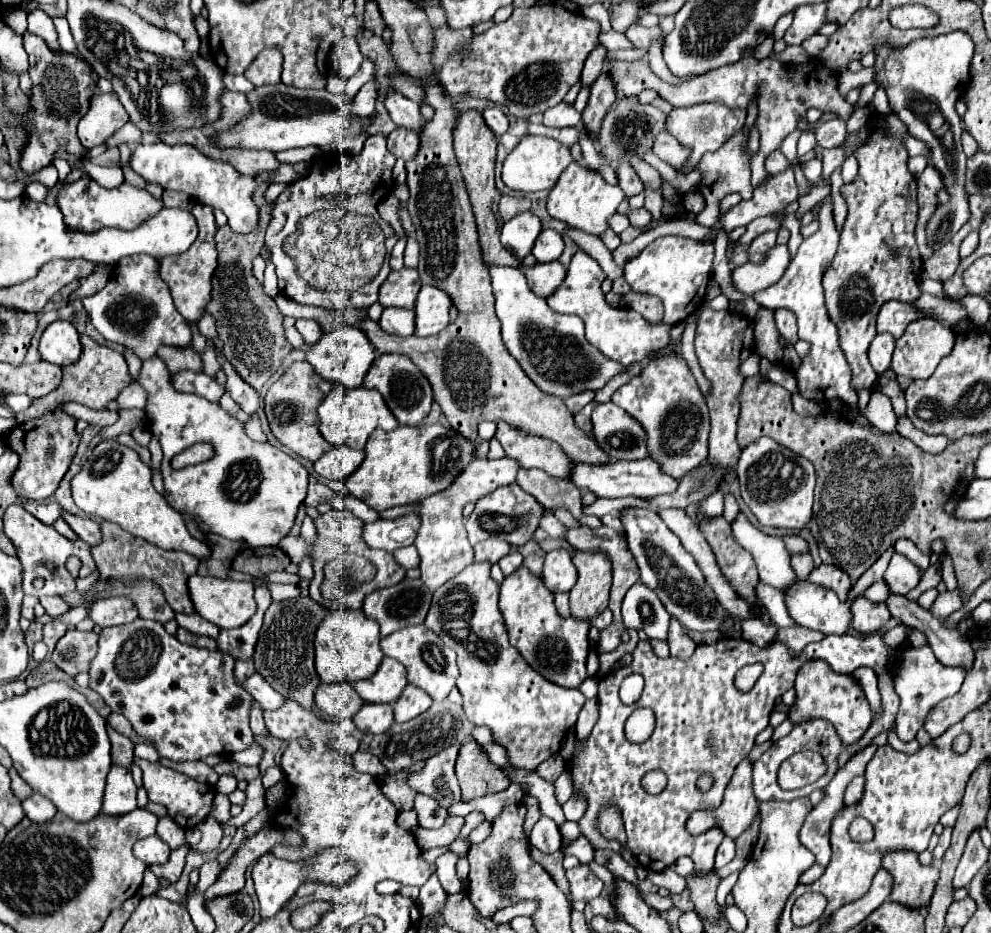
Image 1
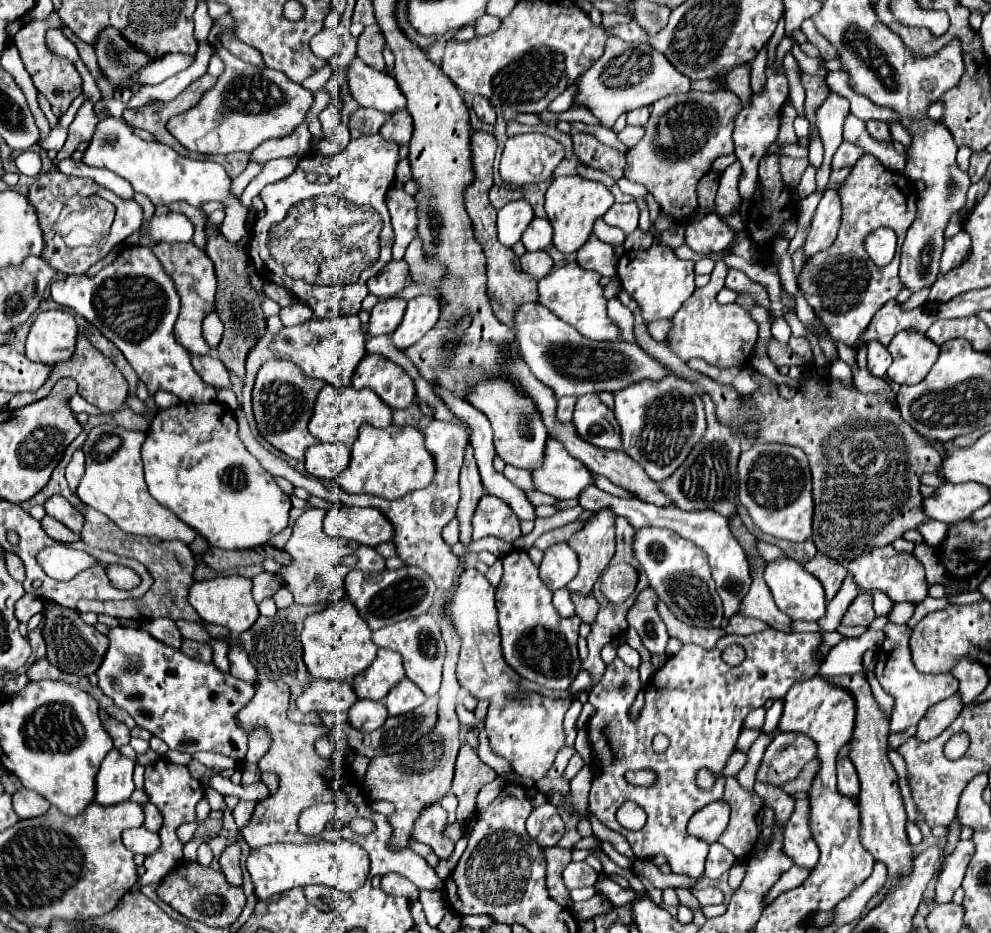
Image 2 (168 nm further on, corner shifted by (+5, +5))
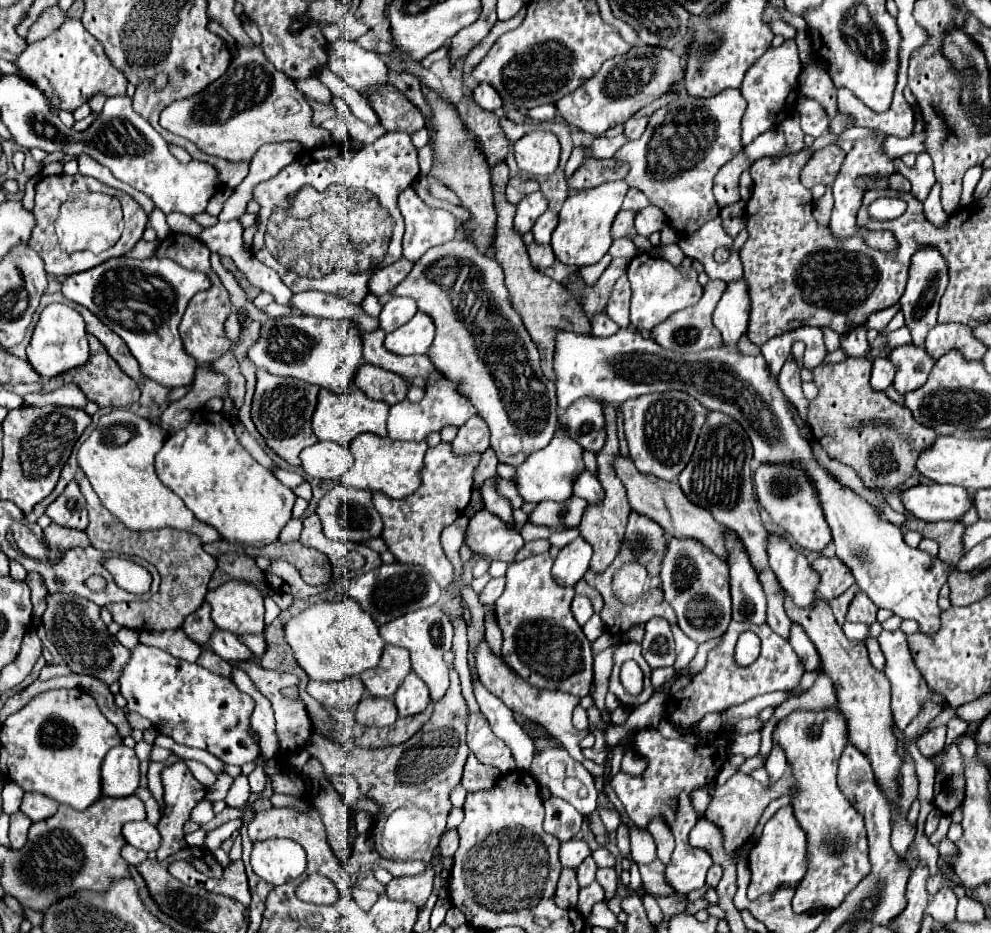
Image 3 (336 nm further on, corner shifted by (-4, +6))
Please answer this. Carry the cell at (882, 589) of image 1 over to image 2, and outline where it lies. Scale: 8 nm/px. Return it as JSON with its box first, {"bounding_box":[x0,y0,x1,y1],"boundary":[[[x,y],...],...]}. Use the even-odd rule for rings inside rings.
{"bounding_box":[873,590,893,616],"boundary":[[[873,590],[873,608],[875,608],[875,614],[881,616],[881,614],[887,614],[891,608],[893,608],[893,602],[891,598],[887,598],[887,594],[881,594],[879,590]]]}

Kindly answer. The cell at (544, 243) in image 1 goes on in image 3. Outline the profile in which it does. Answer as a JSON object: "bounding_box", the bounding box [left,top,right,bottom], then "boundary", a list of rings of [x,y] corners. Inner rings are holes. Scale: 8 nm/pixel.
{"bounding_box":[532,211,558,245],"boundary":[[[546,211],[546,213],[542,213],[540,217],[538,217],[538,221],[534,223],[534,227],[532,227],[532,233],[534,233],[534,241],[536,243],[542,243],[542,245],[546,245],[546,243],[550,243],[550,235],[552,235],[552,231],[556,229],[556,225],[558,225],[558,213],[554,213],[554,211]]]}

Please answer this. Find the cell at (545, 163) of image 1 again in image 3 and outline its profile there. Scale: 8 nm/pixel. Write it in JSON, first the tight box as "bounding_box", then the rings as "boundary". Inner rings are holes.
{"bounding_box":[514,131,560,175],"boundary":[[[530,131],[514,143],[514,157],[522,171],[552,175],[560,159],[560,143],[552,131]]]}

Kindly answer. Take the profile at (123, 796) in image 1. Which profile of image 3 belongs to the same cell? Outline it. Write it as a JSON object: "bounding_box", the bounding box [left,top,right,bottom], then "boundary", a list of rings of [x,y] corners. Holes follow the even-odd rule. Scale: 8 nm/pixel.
{"bounding_box":[100,745,140,797],"boundary":[[[126,745],[112,747],[100,767],[102,795],[106,797],[128,797],[140,783],[138,757],[134,749]]]}

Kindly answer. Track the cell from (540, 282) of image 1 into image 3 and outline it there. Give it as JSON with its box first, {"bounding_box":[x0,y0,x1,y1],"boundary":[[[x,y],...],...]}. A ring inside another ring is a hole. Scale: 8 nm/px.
{"bounding_box":[528,243,556,269],"boundary":[[[532,243],[532,245],[528,245],[528,255],[530,255],[530,261],[532,261],[532,265],[536,269],[546,269],[546,267],[550,267],[556,261],[550,245]]]}

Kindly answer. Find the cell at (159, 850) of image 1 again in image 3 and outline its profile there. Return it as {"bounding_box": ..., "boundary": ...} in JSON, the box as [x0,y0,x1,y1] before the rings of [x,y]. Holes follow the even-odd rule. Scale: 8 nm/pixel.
{"bounding_box":[122,821,160,853],"boundary":[[[132,821],[132,823],[126,823],[122,827],[122,835],[124,835],[126,843],[130,843],[136,849],[142,849],[146,853],[156,851],[160,847],[160,833],[148,821]]]}

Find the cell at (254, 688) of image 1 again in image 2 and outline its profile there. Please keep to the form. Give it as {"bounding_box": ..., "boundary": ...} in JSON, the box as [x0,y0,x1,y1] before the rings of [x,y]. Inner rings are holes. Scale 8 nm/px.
{"bounding_box":[229,648,259,686],"boundary":[[[231,648],[231,650],[229,650],[229,662],[231,662],[231,670],[229,670],[229,672],[231,672],[235,678],[239,678],[239,680],[243,680],[243,682],[249,682],[251,686],[255,686],[255,682],[259,682],[257,670],[255,670],[253,664],[249,662],[249,658],[247,658],[247,654],[245,654],[243,648],[241,648],[241,650]]]}

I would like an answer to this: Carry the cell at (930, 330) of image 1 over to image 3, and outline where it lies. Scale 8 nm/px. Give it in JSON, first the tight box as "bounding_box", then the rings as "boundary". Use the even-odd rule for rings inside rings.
{"bounding_box":[890,345,934,393],"boundary":[[[902,345],[890,353],[890,361],[896,365],[894,389],[898,393],[908,393],[922,387],[934,367],[934,359],[926,353],[926,349],[916,345]]]}

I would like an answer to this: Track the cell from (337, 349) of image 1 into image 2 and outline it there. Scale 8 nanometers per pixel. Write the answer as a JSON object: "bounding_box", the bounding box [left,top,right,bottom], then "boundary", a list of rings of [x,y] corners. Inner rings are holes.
{"bounding_box":[271,316,365,386],"boundary":[[[339,316],[333,320],[309,320],[301,326],[285,326],[271,344],[273,354],[295,362],[309,378],[325,380],[333,386],[351,384],[357,364],[365,356],[365,332],[357,316]]]}

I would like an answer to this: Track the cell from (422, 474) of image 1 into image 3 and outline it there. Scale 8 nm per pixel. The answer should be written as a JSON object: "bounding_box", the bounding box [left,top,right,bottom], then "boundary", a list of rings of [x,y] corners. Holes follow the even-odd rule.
{"bounding_box":[340,433,428,499],"boundary":[[[362,433],[350,443],[350,453],[354,465],[340,477],[342,485],[380,491],[392,499],[404,499],[420,487],[420,469],[424,465],[424,453],[428,445],[424,441],[392,441],[390,437],[378,437],[372,433]]]}

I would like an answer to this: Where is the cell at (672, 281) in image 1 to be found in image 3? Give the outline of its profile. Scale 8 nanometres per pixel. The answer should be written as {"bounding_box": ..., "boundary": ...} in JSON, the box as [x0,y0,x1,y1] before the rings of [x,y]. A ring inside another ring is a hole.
{"bounding_box":[628,253,702,331],"boundary":[[[638,253],[628,265],[628,279],[632,287],[630,299],[630,323],[642,331],[652,329],[666,317],[686,307],[692,307],[702,297],[702,287],[696,281],[696,271],[692,269],[692,261],[686,259],[682,269],[672,267],[666,259],[654,259],[648,253]]]}

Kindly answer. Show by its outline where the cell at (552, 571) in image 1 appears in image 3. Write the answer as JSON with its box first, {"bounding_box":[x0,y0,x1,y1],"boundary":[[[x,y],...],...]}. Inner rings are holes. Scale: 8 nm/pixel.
{"bounding_box":[552,537,592,587],"boundary":[[[576,537],[572,543],[560,549],[558,557],[554,559],[552,577],[564,587],[574,587],[584,577],[590,557],[592,547],[582,537]]]}

